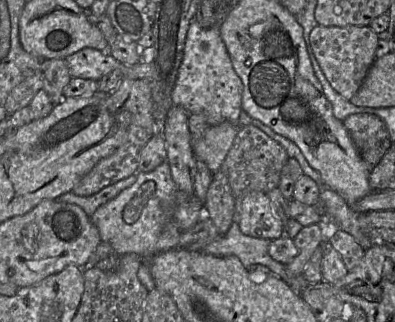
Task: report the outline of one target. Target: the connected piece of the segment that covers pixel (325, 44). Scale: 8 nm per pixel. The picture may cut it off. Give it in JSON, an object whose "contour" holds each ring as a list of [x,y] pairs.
{"contour":[[[318,25],[310,33],[311,49],[331,87],[350,100],[360,89],[374,63],[379,35],[369,26],[325,27]]]}

